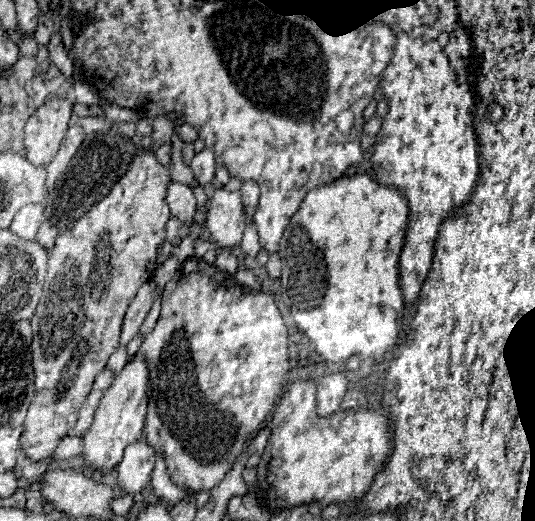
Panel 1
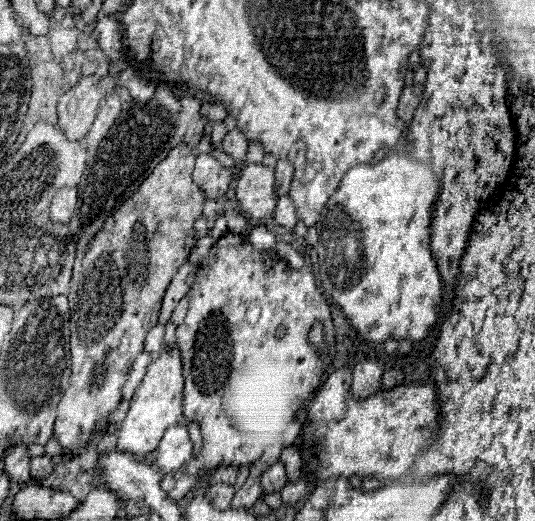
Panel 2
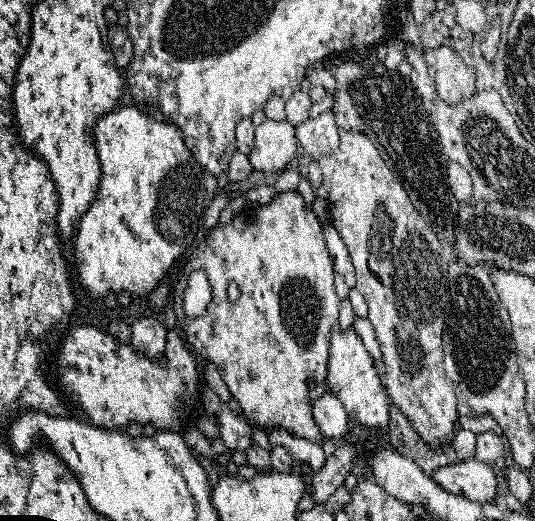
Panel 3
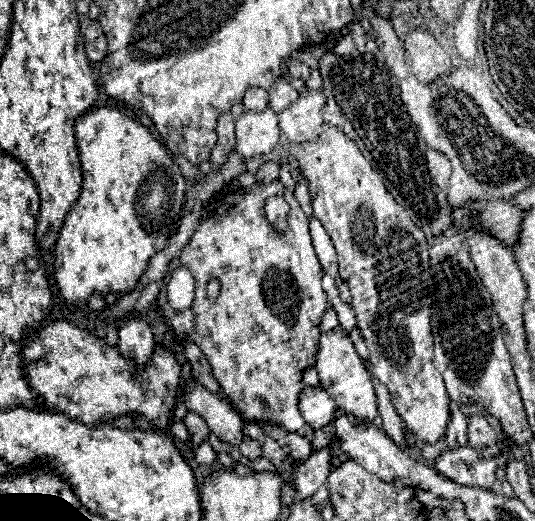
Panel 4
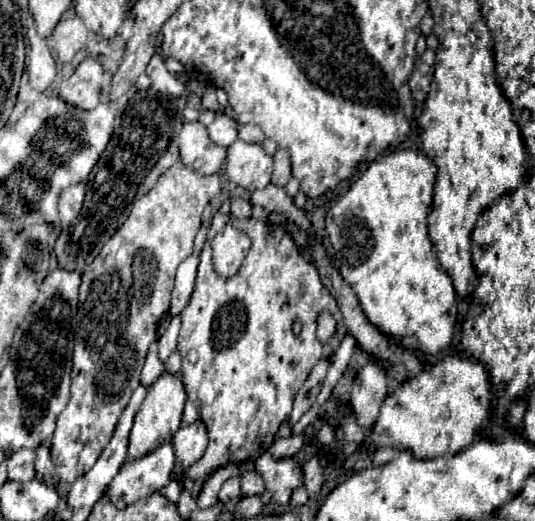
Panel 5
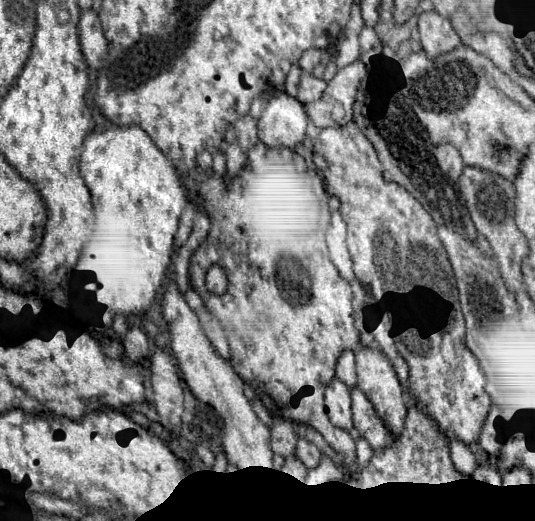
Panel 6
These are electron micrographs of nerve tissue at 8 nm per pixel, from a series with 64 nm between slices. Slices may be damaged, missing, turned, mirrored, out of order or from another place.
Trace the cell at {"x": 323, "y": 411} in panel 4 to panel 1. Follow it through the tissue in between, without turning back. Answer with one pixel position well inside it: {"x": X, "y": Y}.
{"x": 135, "y": 468}

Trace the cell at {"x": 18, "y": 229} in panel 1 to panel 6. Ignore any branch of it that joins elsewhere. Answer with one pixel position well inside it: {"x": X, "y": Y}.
{"x": 450, "y": 164}

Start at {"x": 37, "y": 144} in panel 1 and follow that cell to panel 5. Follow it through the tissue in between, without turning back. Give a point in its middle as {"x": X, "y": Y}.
{"x": 81, "y": 90}

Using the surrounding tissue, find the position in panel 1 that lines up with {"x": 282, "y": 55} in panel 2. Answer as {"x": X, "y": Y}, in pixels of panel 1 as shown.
{"x": 248, "y": 77}

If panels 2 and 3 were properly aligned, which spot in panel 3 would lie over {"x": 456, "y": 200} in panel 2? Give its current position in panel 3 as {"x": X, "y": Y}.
{"x": 69, "y": 145}

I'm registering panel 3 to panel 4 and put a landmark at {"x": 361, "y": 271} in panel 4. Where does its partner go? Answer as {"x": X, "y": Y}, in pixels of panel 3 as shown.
{"x": 377, "y": 282}

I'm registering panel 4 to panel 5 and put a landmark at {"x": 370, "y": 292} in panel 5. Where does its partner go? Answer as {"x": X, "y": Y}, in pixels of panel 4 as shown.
{"x": 137, "y": 254}

